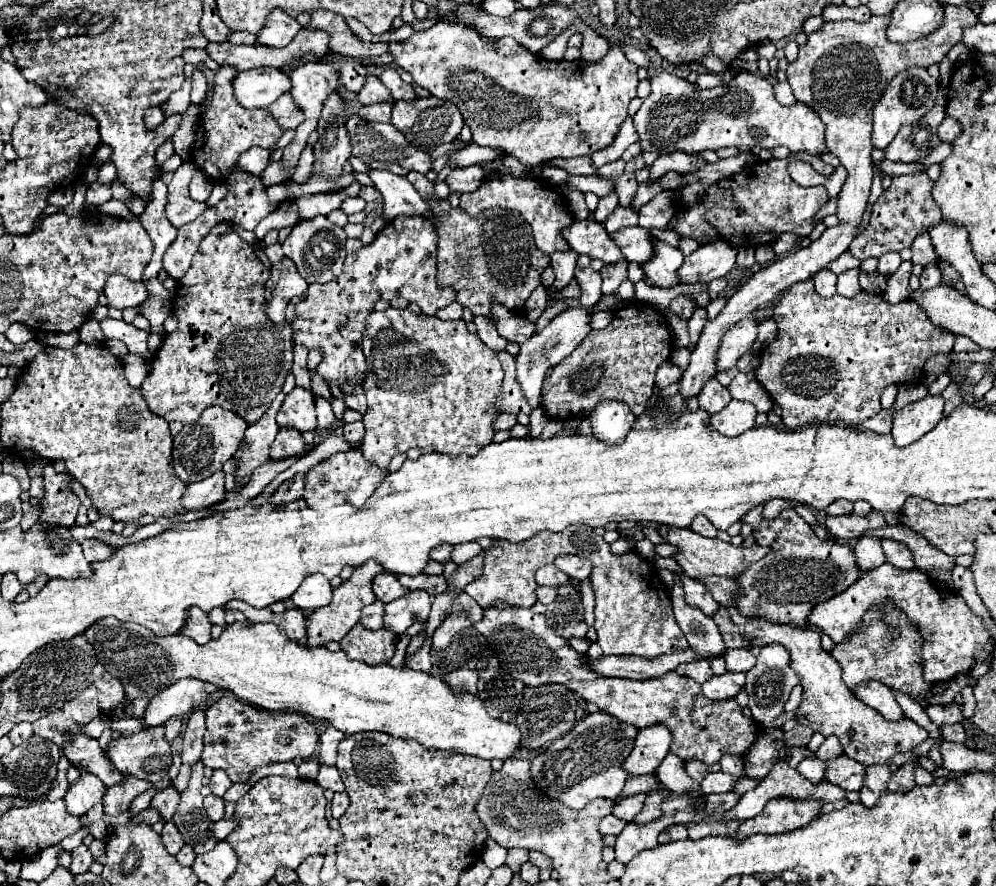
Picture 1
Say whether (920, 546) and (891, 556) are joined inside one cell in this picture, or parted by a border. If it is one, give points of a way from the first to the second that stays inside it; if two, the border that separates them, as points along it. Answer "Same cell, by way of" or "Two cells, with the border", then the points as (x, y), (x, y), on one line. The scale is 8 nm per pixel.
Two cells, with the border (881, 540), (893, 539), (905, 543), (910, 548), (910, 551), (914, 556), (916, 568)

